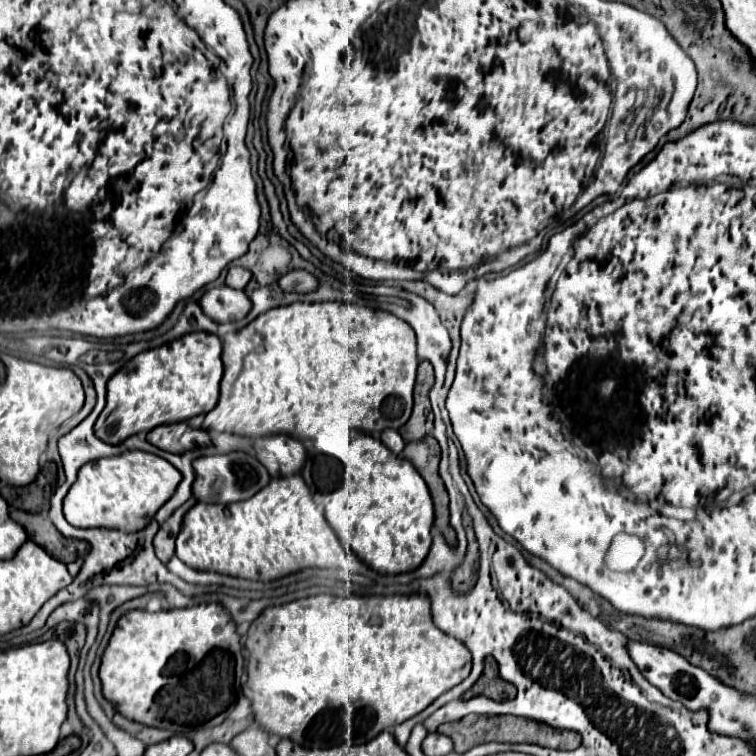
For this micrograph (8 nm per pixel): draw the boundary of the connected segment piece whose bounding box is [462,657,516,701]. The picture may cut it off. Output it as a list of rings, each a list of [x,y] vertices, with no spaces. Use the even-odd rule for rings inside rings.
[[[486,659],[484,661],[484,673],[482,677],[472,685],[472,689],[468,689],[462,699],[472,699],[476,695],[486,695],[494,701],[508,701],[508,699],[514,699],[516,695],[516,687],[508,681],[504,681],[500,675],[498,675],[498,665],[494,659]]]

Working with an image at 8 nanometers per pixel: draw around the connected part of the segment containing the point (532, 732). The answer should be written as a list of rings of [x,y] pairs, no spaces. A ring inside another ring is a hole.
[[[466,715],[460,721],[452,721],[452,723],[444,723],[438,727],[440,733],[448,735],[454,741],[454,751],[456,753],[464,753],[480,743],[488,743],[488,741],[500,741],[500,743],[538,743],[542,747],[550,747],[550,749],[576,749],[582,743],[580,733],[576,731],[568,731],[568,729],[554,729],[542,721],[534,721],[534,719],[524,719],[524,717],[514,717],[514,715],[494,715],[494,717],[486,717],[486,715]]]

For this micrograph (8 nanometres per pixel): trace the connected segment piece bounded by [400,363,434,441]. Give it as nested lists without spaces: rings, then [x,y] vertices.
[[[422,363],[418,371],[416,387],[414,387],[414,411],[408,423],[400,429],[400,435],[406,441],[418,441],[432,433],[434,415],[432,415],[430,399],[428,399],[432,383],[434,383],[434,369],[430,363]]]

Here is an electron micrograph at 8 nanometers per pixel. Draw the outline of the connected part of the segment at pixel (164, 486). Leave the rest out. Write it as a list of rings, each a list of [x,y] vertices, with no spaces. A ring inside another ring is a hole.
[[[124,451],[86,463],[64,497],[64,517],[74,527],[106,527],[126,533],[146,527],[156,511],[172,497],[182,475],[166,459],[146,451]]]

